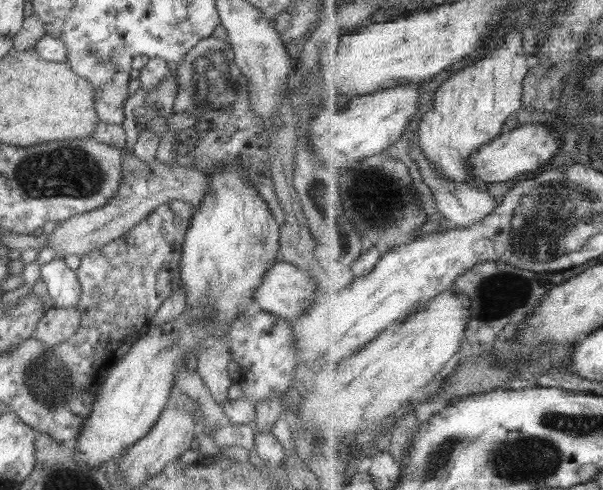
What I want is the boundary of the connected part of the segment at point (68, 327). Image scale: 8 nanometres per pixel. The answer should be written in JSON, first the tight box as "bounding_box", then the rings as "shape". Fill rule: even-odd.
{"bounding_box":[35,308,79,348],"shape":[[[46,308],[46,313],[38,320],[35,338],[43,341],[47,348],[66,341],[79,326],[79,312],[72,308]]]}

